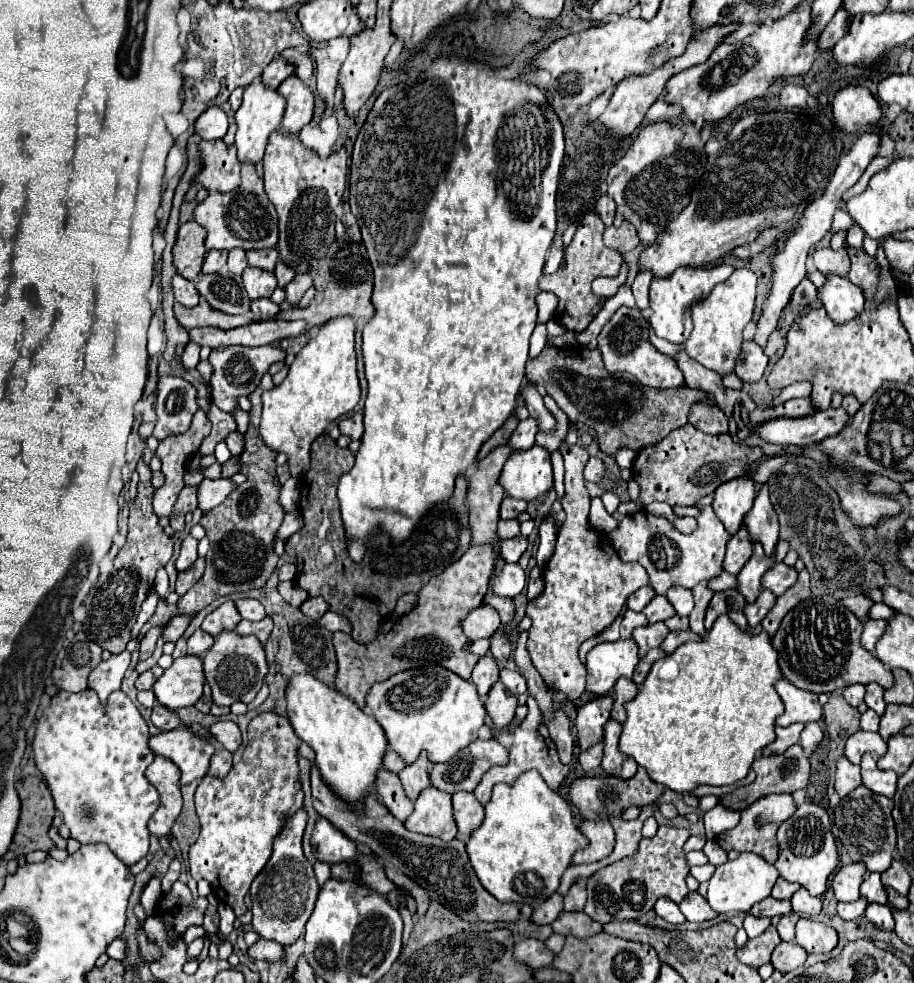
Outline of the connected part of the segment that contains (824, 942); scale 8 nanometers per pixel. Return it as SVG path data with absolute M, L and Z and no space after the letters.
M800 918L796 924L796 942L808 954L824 954L832 952L838 944L838 932L822 922Z

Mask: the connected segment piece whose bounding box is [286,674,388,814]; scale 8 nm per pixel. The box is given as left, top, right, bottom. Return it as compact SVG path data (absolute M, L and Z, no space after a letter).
M296 674L290 678L286 700L288 700L288 720L294 728L294 732L298 734L298 738L302 738L316 752L316 766L320 768L322 780L348 806L352 806L358 814L362 814L366 798L372 792L376 792L376 776L384 768L384 756L388 752L388 740L384 736L384 730L380 728L380 724L376 722L374 716L364 714L352 700L348 700L348 696L340 694L338 690L322 684L320 680L316 680L314 676L308 676L308 674L302 674L302 676Z

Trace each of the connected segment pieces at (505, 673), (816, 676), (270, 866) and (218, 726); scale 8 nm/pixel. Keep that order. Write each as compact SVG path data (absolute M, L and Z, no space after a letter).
M500 670L500 680L514 696L520 696L520 694L524 694L528 690L526 678L516 670Z
M832 596L810 598L798 604L784 616L778 632L772 638L772 644L778 650L778 662L784 678L802 690L816 694L872 682L878 682L882 688L890 688L892 670L888 670L872 652L862 648L862 628L864 624Z
M302 808L286 822L286 826L276 836L272 858L268 860L264 870L254 878L250 888L252 914L254 914L252 926L262 938L274 940L278 944L292 944L304 932L304 924L312 914L320 890L314 878L312 864L306 860L302 852L304 828L306 828L306 810Z
M220 720L210 726L210 734L230 752L236 752L242 744L242 734L236 722L232 720Z

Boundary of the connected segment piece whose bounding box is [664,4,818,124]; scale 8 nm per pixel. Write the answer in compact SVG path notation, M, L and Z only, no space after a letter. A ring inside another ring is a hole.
M810 4L792 10L788 16L764 24L756 34L746 36L742 42L720 44L716 52L698 66L692 66L672 76L664 88L664 100L682 110L690 122L720 122L728 118L738 106L754 98L762 98L766 90L778 80L788 76L806 74L816 58L816 42L802 44L810 26Z

